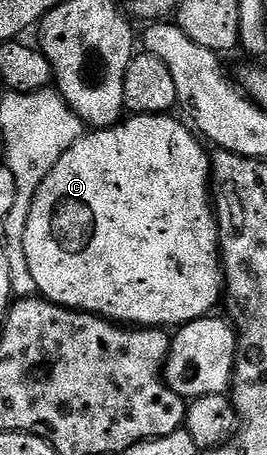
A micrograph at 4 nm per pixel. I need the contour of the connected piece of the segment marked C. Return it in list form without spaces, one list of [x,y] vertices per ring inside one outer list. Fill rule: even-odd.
[[[135,114],[119,120],[114,126],[83,133],[82,138],[76,140],[60,160],[56,160],[56,168],[44,176],[34,194],[32,212],[28,212],[28,228],[24,228],[24,256],[28,256],[28,272],[32,272],[36,279],[41,297],[69,310],[98,314],[130,328],[177,328],[183,322],[207,317],[217,302],[219,305],[224,294],[224,282],[220,277],[220,231],[212,205],[211,157],[199,135],[181,117],[174,117],[170,114]]]

